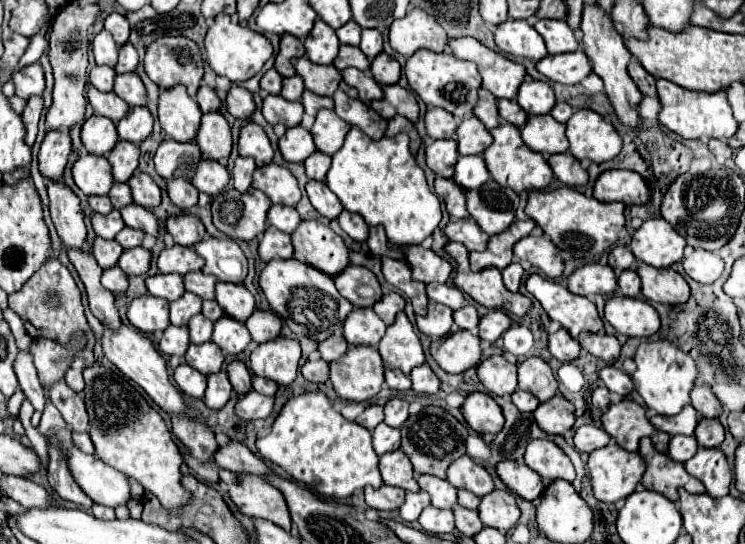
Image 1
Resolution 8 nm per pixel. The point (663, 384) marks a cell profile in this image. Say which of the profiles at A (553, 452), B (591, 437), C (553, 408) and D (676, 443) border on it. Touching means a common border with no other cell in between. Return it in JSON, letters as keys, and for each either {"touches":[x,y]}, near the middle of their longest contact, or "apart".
{"A":"apart","B":"apart","C":"apart","D":"apart"}

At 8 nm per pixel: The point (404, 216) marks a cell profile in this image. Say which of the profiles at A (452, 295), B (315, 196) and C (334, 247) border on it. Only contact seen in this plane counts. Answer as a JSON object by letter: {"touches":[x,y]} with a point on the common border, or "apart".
{"A":"apart","B":{"touches":[335,194]},"C":"apart"}

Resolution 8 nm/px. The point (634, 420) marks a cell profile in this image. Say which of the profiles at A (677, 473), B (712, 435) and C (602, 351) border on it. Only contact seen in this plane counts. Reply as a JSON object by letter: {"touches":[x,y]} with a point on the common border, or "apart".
{"A":{"touches":[641,439]},"B":"apart","C":"apart"}

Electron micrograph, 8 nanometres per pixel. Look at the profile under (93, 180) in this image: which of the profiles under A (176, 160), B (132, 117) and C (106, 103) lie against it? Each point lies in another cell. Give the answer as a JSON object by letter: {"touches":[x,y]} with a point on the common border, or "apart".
{"A":"apart","B":"apart","C":"apart"}

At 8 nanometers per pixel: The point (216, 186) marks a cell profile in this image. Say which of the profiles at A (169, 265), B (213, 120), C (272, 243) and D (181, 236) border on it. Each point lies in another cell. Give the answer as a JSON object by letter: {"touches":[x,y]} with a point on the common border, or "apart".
{"A":"apart","B":{"touches":[213,159]},"C":"apart","D":"apart"}

